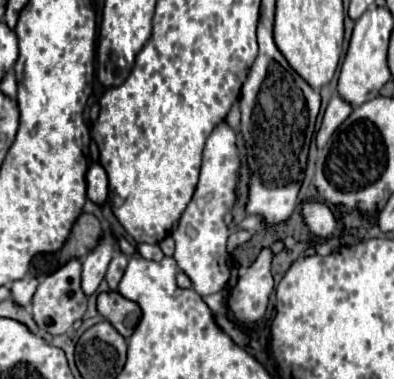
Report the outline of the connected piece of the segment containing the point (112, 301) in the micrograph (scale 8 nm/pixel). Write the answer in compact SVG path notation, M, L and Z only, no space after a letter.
M104 292L98 296L98 312L122 334L130 338L140 322L140 308L118 292Z

